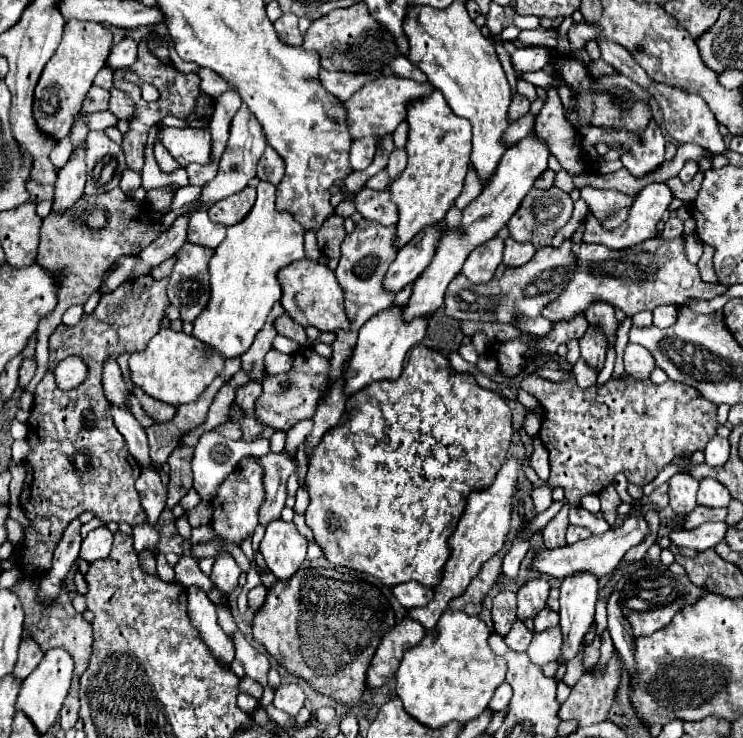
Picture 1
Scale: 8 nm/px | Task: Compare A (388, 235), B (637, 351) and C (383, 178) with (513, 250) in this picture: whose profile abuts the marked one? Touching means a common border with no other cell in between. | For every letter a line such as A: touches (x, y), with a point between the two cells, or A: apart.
A: apart
B: apart
C: apart

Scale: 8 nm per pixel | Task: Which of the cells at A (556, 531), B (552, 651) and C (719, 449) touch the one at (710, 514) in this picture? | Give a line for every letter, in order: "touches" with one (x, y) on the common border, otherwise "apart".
A: apart
B: apart
C: apart

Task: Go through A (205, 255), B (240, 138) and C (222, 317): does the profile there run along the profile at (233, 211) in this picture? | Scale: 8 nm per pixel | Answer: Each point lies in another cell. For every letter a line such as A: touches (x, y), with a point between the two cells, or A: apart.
A: apart
B: touches (227, 196)
C: touches (248, 212)

